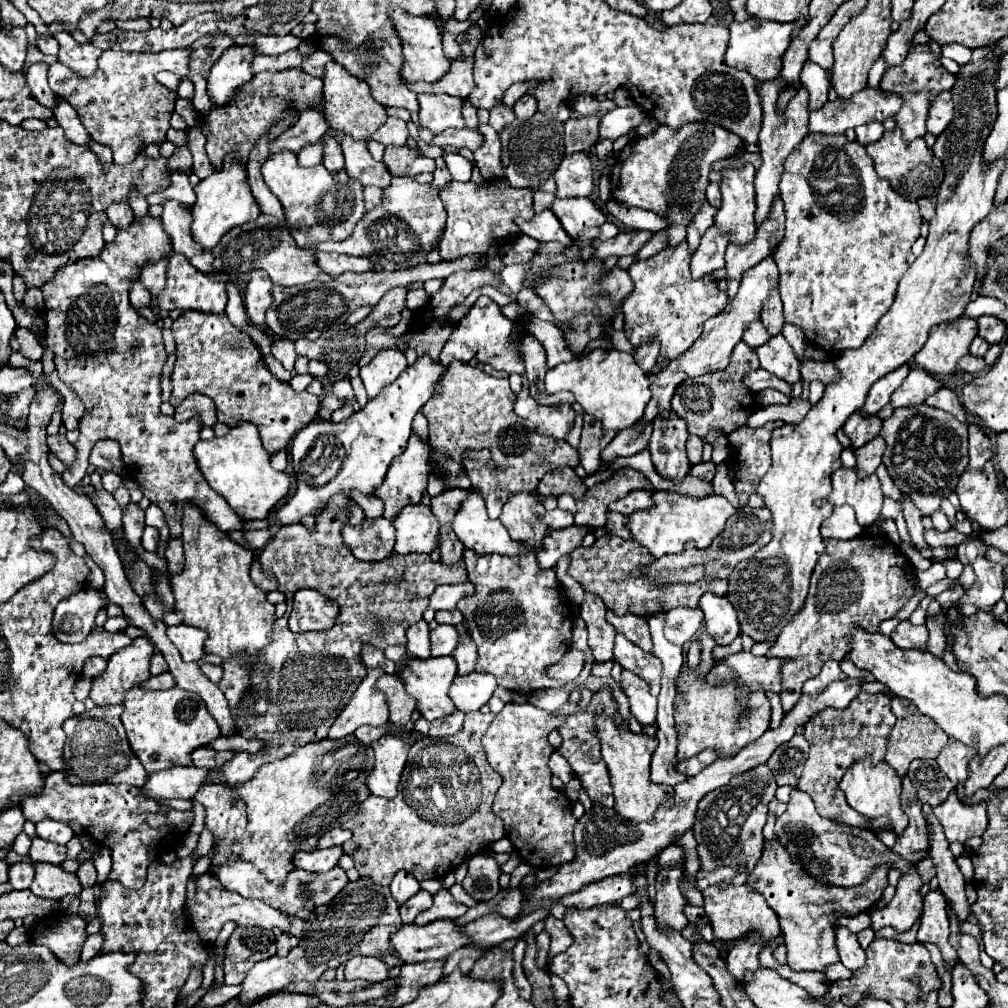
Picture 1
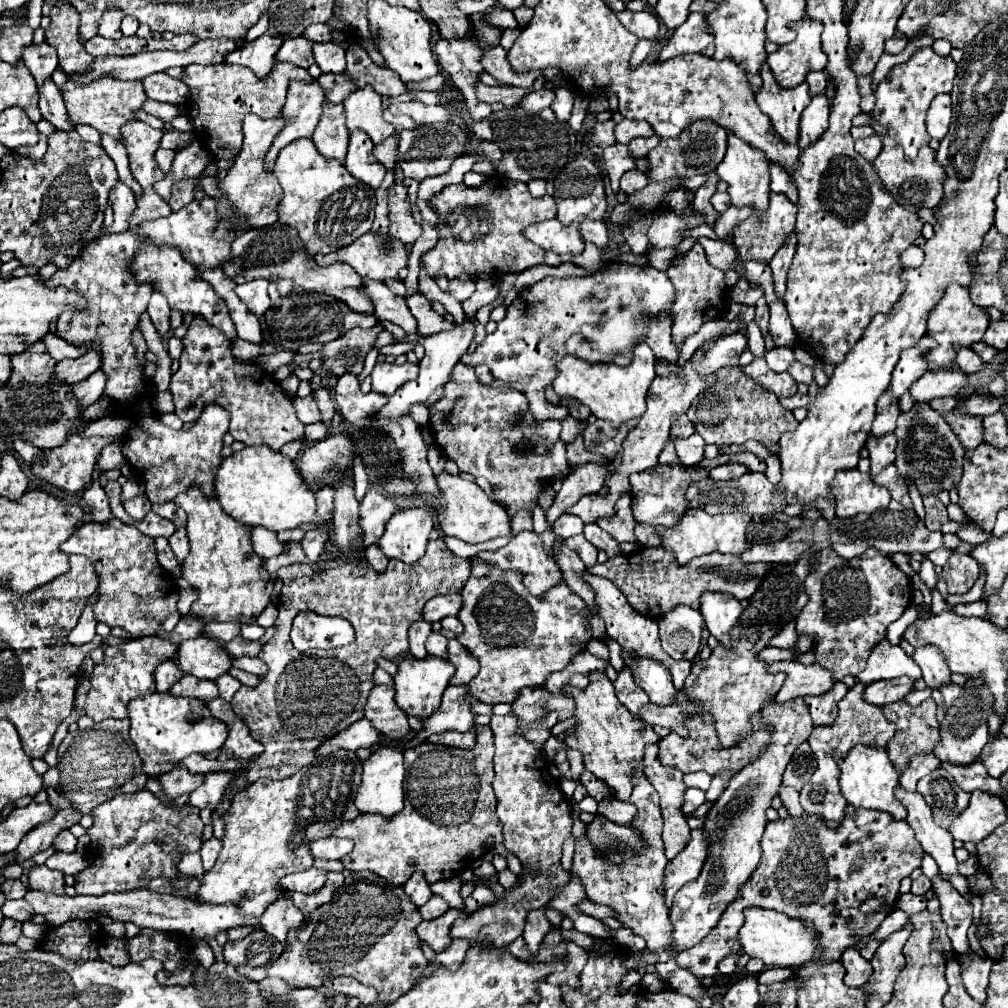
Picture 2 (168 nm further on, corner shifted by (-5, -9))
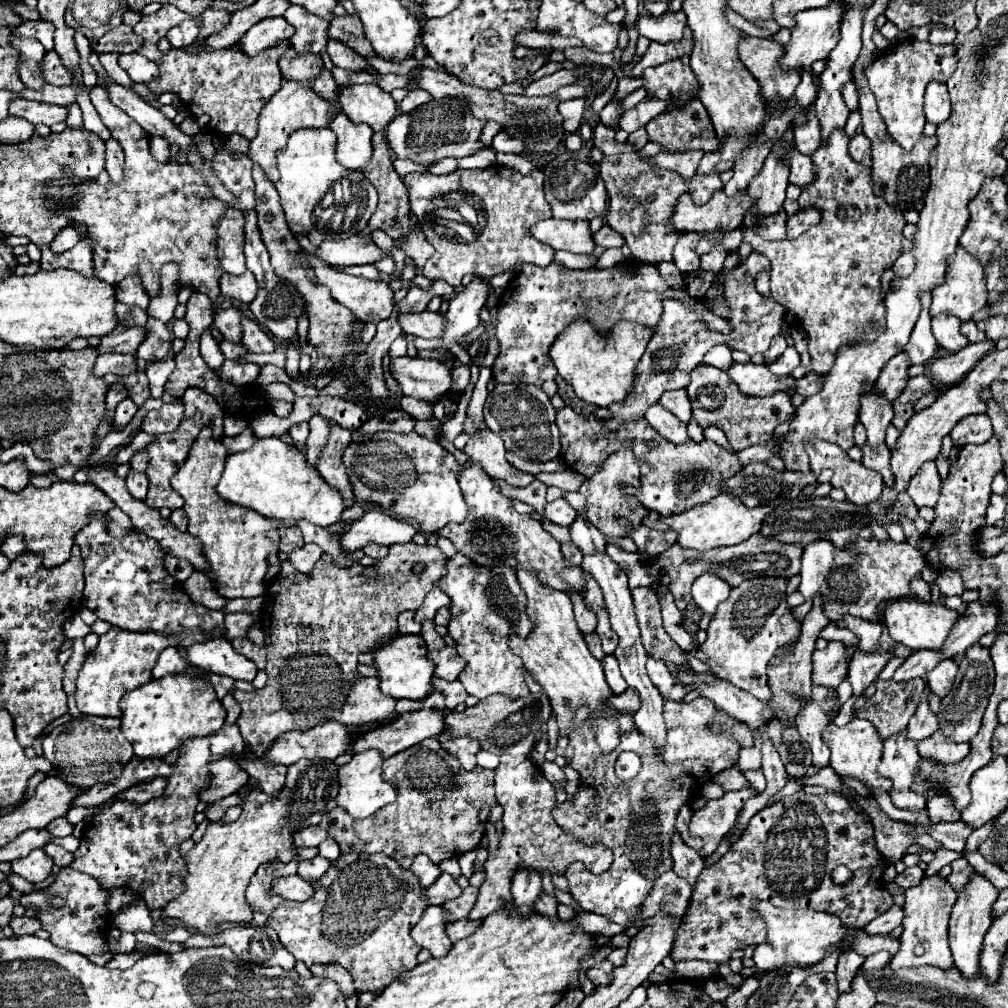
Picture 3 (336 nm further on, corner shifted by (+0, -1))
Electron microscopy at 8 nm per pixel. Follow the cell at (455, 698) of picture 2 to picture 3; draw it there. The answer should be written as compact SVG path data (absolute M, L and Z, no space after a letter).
M434 691L432 695L428 695L424 699L424 707L416 713L402 713L402 715L396 715L390 723L382 723L378 727L372 727L370 731L358 735L352 743L352 749L354 753L360 753L360 751L366 751L366 749L376 749L380 751L380 755L384 759L412 747L412 745L418 745L422 743L424 739L428 737L436 737L442 729L444 729L444 723L442 723L442 713L444 713L444 695L440 691Z

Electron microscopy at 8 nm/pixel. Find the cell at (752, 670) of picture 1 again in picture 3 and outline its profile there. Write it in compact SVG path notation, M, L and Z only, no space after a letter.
M830 641L824 651L814 651L812 683L836 689L848 677L848 667L848 647L840 641Z

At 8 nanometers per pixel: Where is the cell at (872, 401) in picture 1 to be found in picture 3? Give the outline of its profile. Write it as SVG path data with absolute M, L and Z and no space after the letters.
M920 293L918 299L920 299L920 305L922 305L922 311L920 311L920 317L918 317L918 321L914 325L910 341L904 347L904 351L908 353L912 365L926 363L936 351L934 347L938 347L938 343L936 343L936 339L934 339L934 335L930 331L930 303L932 303L932 295L930 293Z

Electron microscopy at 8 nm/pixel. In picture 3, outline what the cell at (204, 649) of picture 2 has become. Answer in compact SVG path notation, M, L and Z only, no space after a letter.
M224 637L210 639L206 643L198 643L198 645L190 647L190 651L186 651L186 653L188 653L188 661L194 667L198 667L206 673L232 677L234 681L252 683L258 673L256 665L250 659L236 653L232 649L230 641Z

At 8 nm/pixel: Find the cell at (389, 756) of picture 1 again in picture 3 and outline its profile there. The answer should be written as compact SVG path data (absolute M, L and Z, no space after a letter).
M364 751L364 753L354 753L352 761L338 769L340 789L336 801L344 811L348 811L356 819L370 817L374 815L374 811L396 799L396 789L382 779L382 761L384 759L378 755L378 751Z

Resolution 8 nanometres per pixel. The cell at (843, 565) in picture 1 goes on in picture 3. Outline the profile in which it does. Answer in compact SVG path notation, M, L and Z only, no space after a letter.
M864 527L850 549L836 549L836 545L826 539L808 543L802 555L802 583L798 591L806 599L822 595L824 611L832 623L836 623L844 613L878 621L878 607L882 613L882 607L886 607L888 601L914 597L910 583L912 579L922 579L922 567L924 559L918 549L906 541L894 543L890 538L880 541L869 527Z

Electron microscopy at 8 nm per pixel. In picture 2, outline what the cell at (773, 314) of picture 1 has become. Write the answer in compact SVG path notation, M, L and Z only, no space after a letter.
M793 233L791 239L787 239L787 243L775 253L775 259L769 263L769 267L773 271L773 287L775 287L775 295L777 297L785 295L785 287L787 287L785 275L787 275L787 269L791 265L793 253L795 253L795 243L797 243L797 237Z

